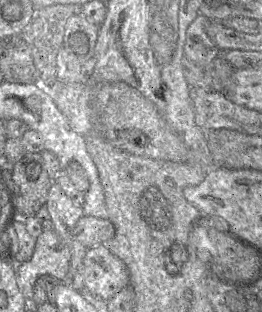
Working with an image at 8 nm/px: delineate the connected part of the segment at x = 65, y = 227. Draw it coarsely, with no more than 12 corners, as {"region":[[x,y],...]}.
{"region":[[54,182],[45,205],[54,231],[69,238],[84,215]]}

